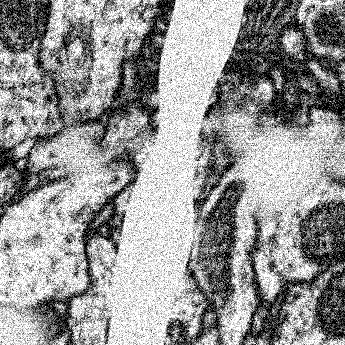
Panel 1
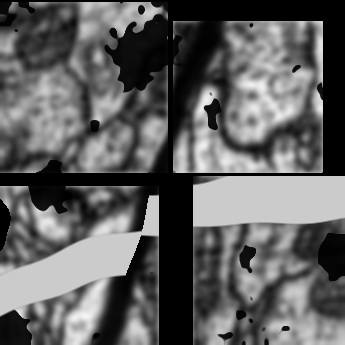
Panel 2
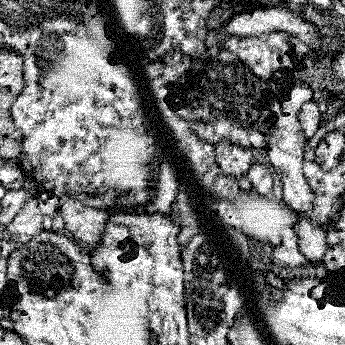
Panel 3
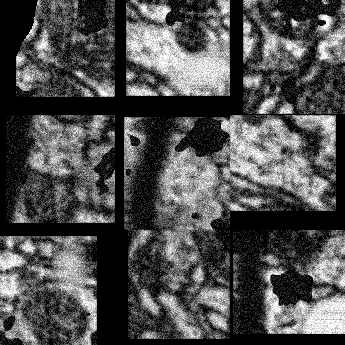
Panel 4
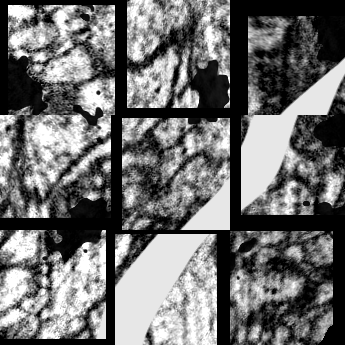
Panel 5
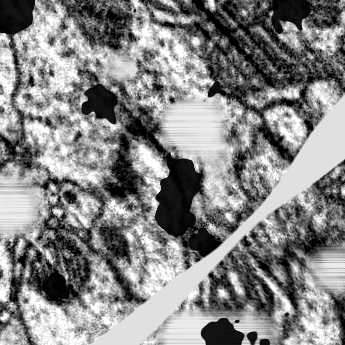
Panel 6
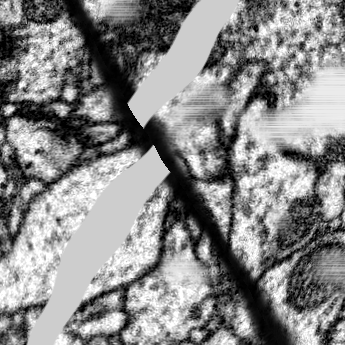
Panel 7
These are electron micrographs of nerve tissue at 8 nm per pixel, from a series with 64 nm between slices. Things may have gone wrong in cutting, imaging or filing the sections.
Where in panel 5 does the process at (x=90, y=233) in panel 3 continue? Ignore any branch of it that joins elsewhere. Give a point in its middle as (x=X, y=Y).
(x=72, y=69)

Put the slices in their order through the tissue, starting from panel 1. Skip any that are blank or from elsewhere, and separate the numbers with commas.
1, 2, 7, 5, 6, 4, 3

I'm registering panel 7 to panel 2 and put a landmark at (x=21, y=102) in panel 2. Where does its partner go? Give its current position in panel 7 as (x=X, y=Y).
(x=18, y=59)

